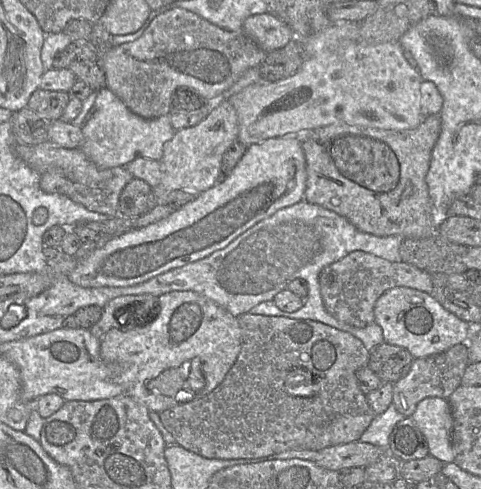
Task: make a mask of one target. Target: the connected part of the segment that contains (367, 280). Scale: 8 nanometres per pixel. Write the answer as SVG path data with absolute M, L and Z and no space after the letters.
M354 251L324 267L319 274L319 285L325 309L335 319L356 328L374 322L377 299L389 289L407 287L432 295L433 278L428 272L404 262L390 262L363 251Z

